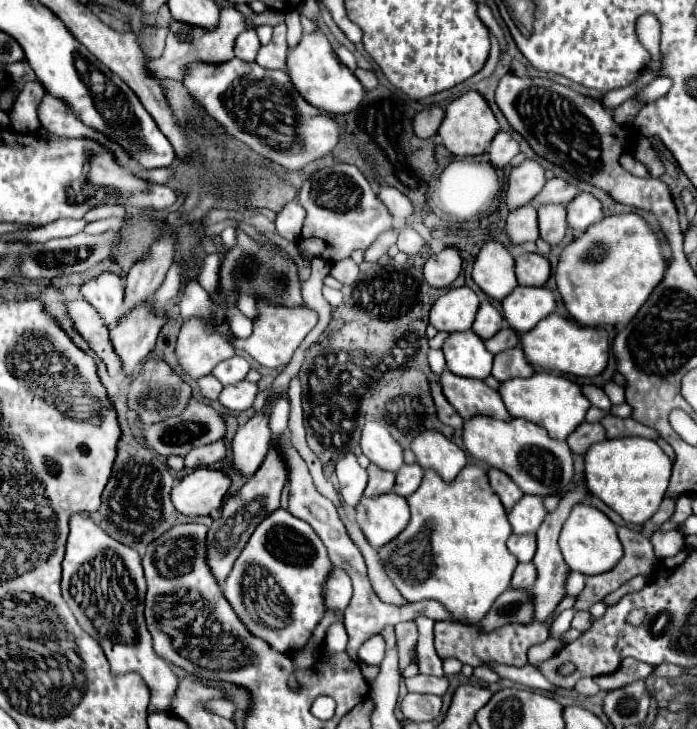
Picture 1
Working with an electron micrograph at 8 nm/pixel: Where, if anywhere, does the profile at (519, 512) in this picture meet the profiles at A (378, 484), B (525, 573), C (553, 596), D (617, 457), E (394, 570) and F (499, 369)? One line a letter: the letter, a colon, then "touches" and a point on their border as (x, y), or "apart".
A: apart
B: apart
C: touches (541, 523)
D: apart
E: touches (509, 522)
F: apart

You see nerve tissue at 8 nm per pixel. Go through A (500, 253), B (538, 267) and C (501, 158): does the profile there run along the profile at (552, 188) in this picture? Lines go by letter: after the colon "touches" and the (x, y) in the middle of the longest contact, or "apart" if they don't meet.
A: apart
B: apart
C: apart

